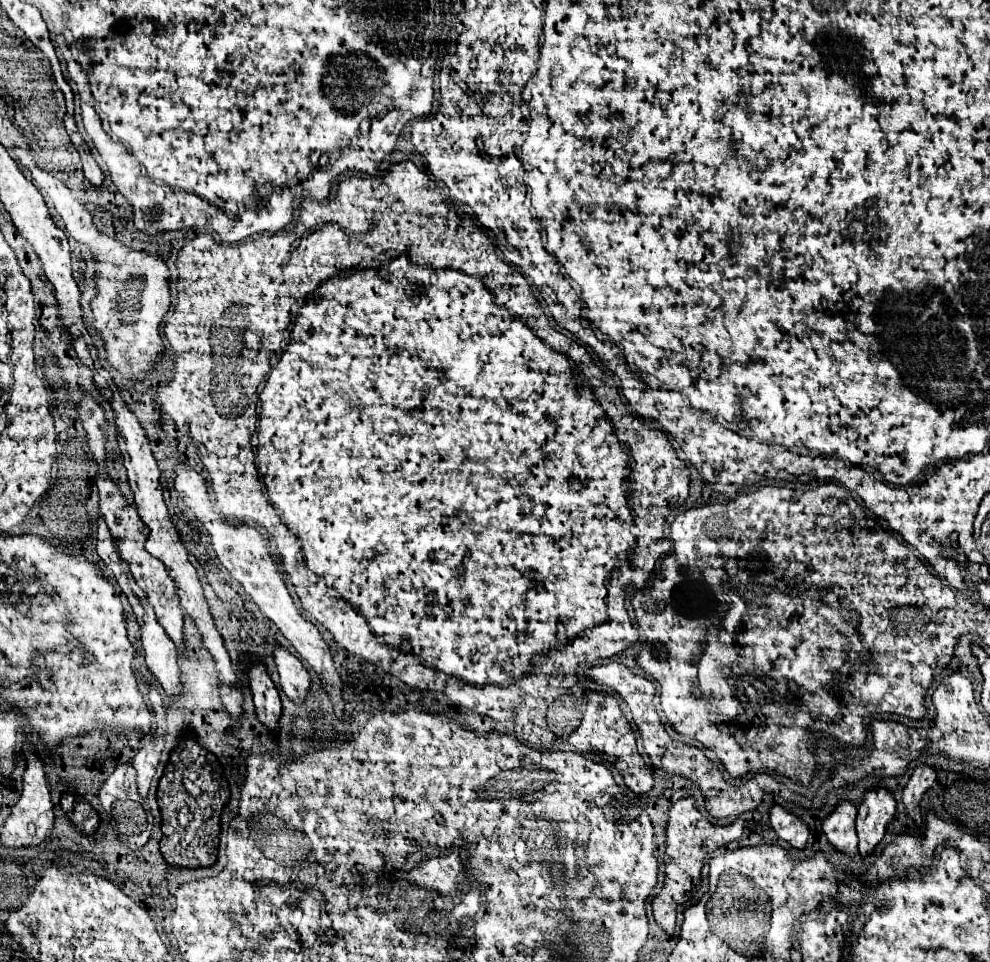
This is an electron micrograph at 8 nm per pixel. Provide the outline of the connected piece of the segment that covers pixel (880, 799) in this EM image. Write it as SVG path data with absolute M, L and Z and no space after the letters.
M876 788L866 792L864 802L858 808L856 832L860 838L860 854L868 856L882 842L888 824L896 812L896 802L892 792Z

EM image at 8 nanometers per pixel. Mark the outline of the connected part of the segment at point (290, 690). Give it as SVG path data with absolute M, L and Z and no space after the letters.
M276 646L274 660L276 660L278 672L280 672L280 682L282 682L284 694L294 704L302 704L310 694L310 686L312 686L310 674L304 670L300 660L296 656L292 656L290 652L286 652L282 646Z

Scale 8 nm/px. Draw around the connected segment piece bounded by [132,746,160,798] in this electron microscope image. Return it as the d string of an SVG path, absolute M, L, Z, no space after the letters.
M144 746L138 750L138 754L132 760L132 766L136 768L136 782L138 782L138 792L142 798L148 796L150 782L156 774L156 766L160 762L160 754L154 754L154 748Z

